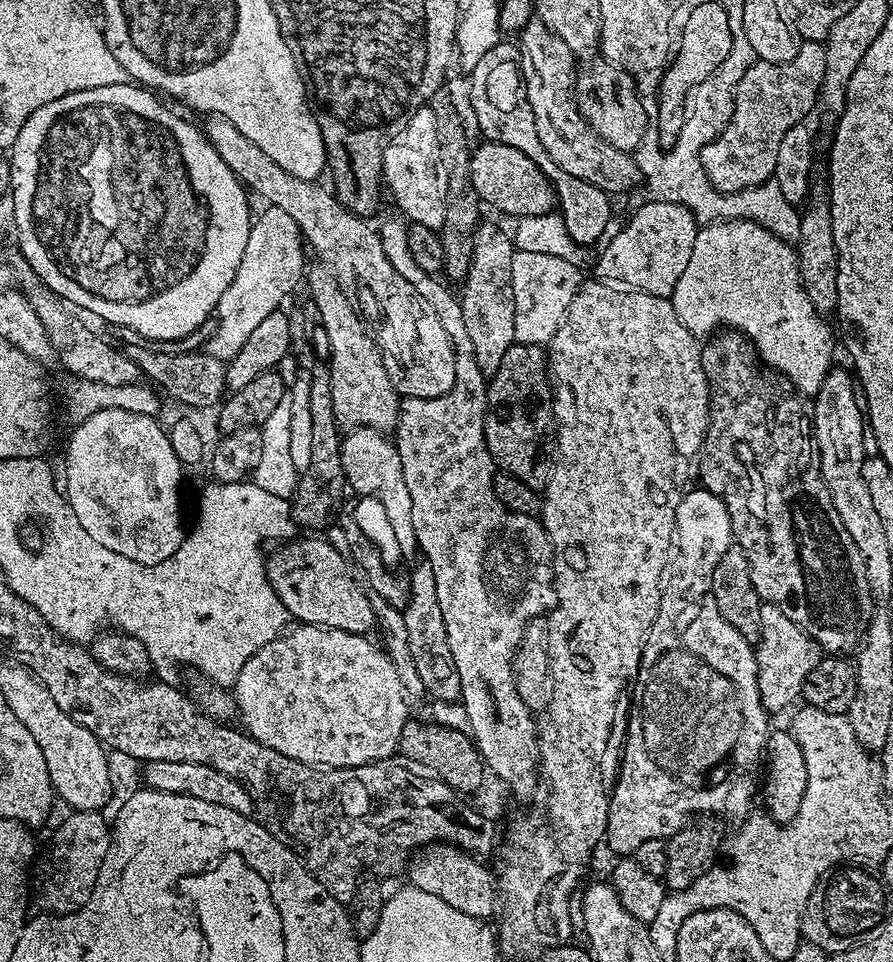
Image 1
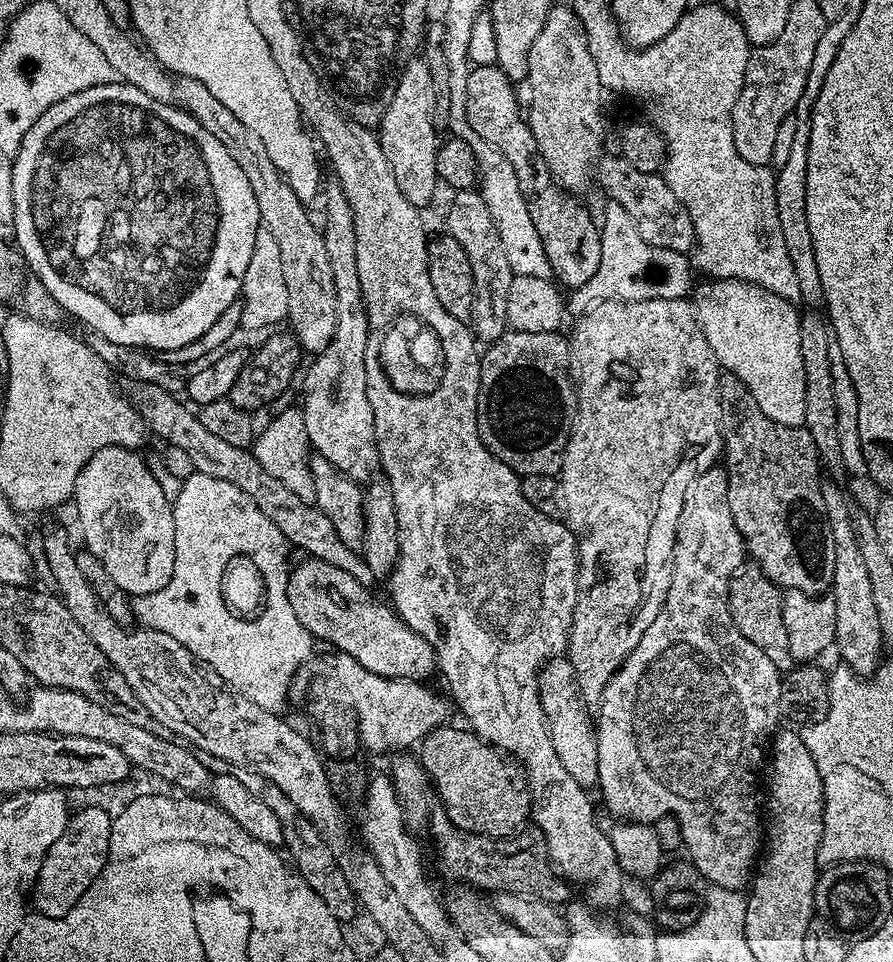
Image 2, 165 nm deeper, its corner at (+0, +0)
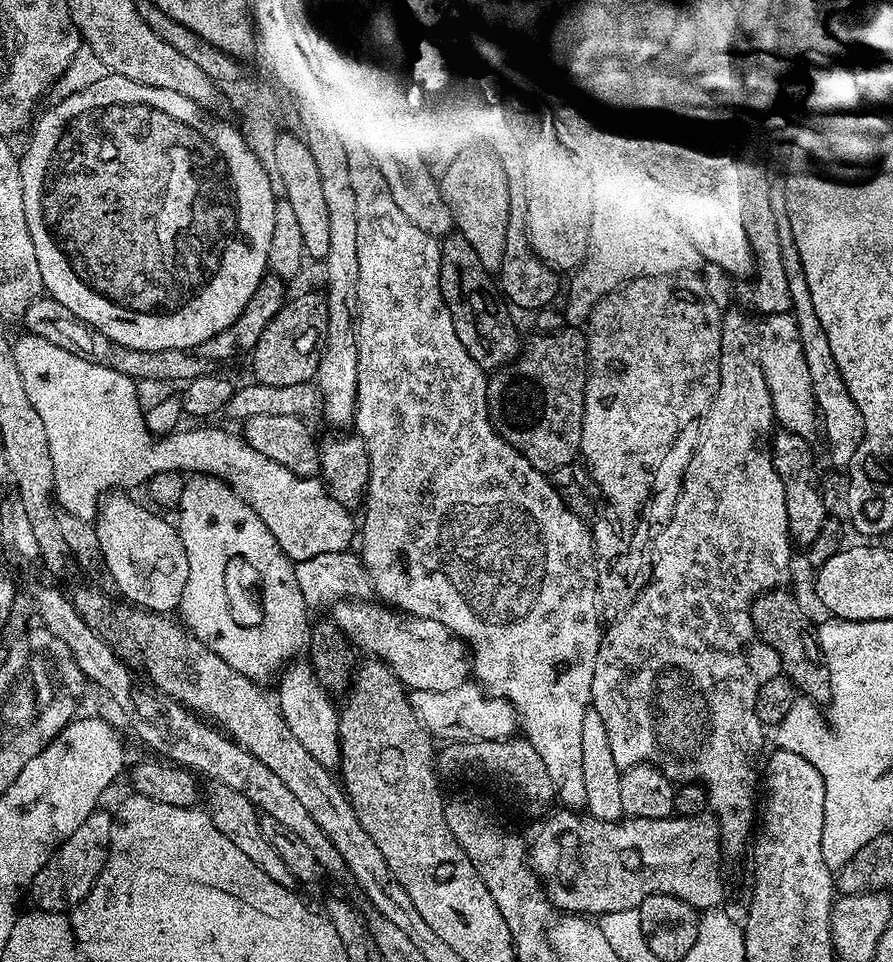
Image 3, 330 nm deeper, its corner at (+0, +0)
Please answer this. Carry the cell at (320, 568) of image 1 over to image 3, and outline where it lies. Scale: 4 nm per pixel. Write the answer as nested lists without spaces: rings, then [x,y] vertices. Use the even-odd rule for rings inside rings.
[[[338,600],[330,608],[330,619],[352,647],[365,657],[381,660],[405,689],[454,690],[470,676],[470,652],[460,637],[434,618],[418,618],[373,602]]]

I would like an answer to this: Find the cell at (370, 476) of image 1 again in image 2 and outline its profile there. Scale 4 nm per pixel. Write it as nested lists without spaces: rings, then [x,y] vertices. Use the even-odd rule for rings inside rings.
[[[335,182],[325,183],[322,188],[322,201],[324,200],[324,224],[322,220],[322,231],[324,233],[324,241],[326,242],[326,258],[330,258],[330,274],[334,274],[334,286],[336,287],[336,325],[334,326],[334,338],[330,342],[330,346],[326,346],[326,350],[315,353],[312,365],[303,373],[304,376],[304,404],[302,403],[302,411],[306,418],[306,432],[308,434],[309,445],[319,455],[325,456],[326,459],[334,466],[338,466],[338,470],[342,470],[357,482],[368,482],[373,479],[372,476],[381,471],[380,455],[378,454],[378,444],[376,443],[376,435],[374,434],[374,410],[370,410],[370,402],[366,398],[366,362],[364,361],[364,351],[370,346],[370,329],[368,327],[368,315],[364,309],[364,299],[362,298],[362,286],[358,282],[358,246],[354,238],[354,210],[350,210],[350,202],[346,198],[346,194],[341,190],[339,184]]]

